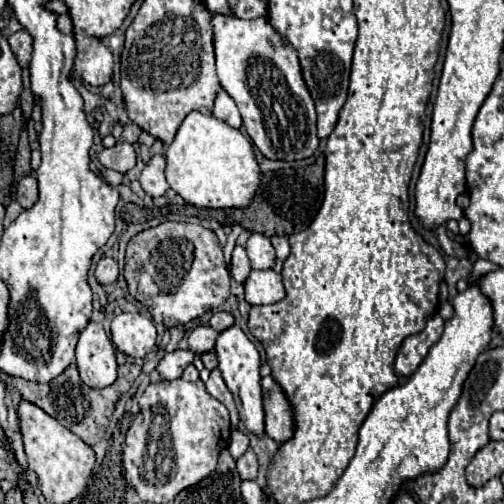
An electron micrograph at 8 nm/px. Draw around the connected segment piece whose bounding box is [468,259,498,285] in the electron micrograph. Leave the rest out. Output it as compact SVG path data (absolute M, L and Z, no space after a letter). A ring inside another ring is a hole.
M476 259L474 267L472 267L470 275L468 275L468 285L474 285L480 275L486 275L486 273L490 273L490 271L496 271L496 269L498 269L498 267L496 267L494 263L490 263L490 261L486 261L486 259Z

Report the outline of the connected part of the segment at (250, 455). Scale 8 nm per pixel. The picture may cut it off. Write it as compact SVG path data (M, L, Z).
M248 449L238 461L238 473L242 479L256 479L256 471L258 471L258 461L256 461L256 453L252 449Z

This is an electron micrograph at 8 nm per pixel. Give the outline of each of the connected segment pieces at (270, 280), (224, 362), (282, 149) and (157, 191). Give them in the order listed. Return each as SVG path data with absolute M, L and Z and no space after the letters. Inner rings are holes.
M252 269L250 277L244 281L244 293L250 305L272 305L286 297L282 279L272 269Z
M232 325L218 333L214 353L218 359L218 369L232 391L236 399L236 407L240 413L240 421L248 429L248 433L262 435L264 433L264 409L262 409L262 387L260 387L260 353L254 347L254 343L246 337L246 333L238 327Z
M212 15L216 71L220 85L236 101L242 125L254 145L268 159L298 161L310 157L318 149L316 107L302 79L296 49L272 29L266 17L252 21L236 15Z
M158 153L150 159L150 163L144 167L144 171L138 179L142 183L142 189L152 197L160 197L168 189L166 177L164 177L164 167L166 167L166 159L164 159L164 155Z

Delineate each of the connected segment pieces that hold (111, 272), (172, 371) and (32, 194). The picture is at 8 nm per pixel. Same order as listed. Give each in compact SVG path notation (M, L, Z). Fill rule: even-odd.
M102 257L98 263L96 263L96 269L94 269L94 277L100 285L110 285L118 279L118 265L114 259L108 259L108 257Z
M176 349L176 351L172 351L172 353L166 353L162 359L160 359L160 363L156 365L156 369L158 369L158 373L160 373L160 377L162 379L178 379L180 375L182 375L182 371L184 371L184 367L188 365L188 363L192 363L194 361L194 353L192 351L182 351L182 349Z
M26 175L18 181L16 185L16 201L24 207L24 209L30 209L38 199L38 183L36 183L36 177L32 175Z

